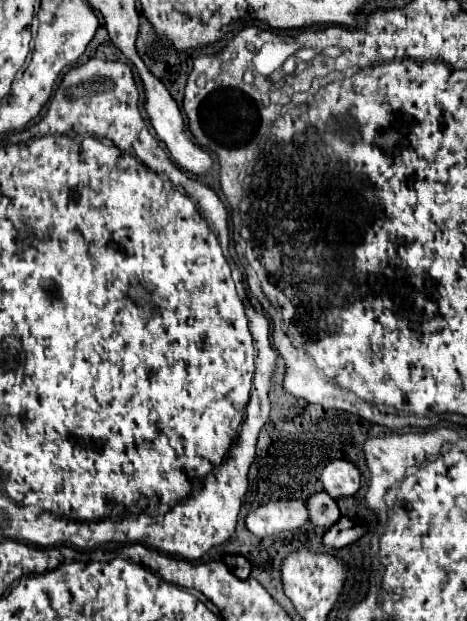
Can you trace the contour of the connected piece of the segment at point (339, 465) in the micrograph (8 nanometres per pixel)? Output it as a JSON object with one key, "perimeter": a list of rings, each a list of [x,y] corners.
{"perimeter":[[[344,459],[330,461],[324,467],[320,479],[322,479],[324,491],[328,491],[328,495],[332,499],[354,495],[360,489],[360,471],[358,471],[358,467],[352,465],[350,461],[344,461]]]}

